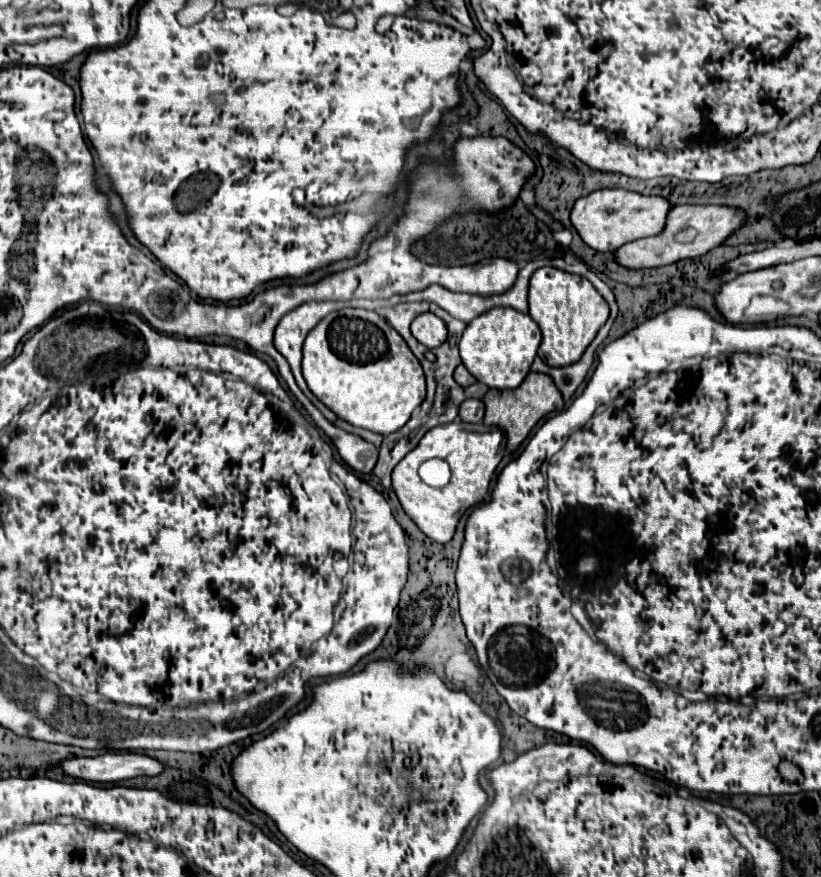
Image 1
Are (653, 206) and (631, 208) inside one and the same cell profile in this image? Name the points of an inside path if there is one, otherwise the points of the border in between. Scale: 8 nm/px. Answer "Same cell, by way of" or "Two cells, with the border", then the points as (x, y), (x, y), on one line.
Same cell, by way of (652, 205)

